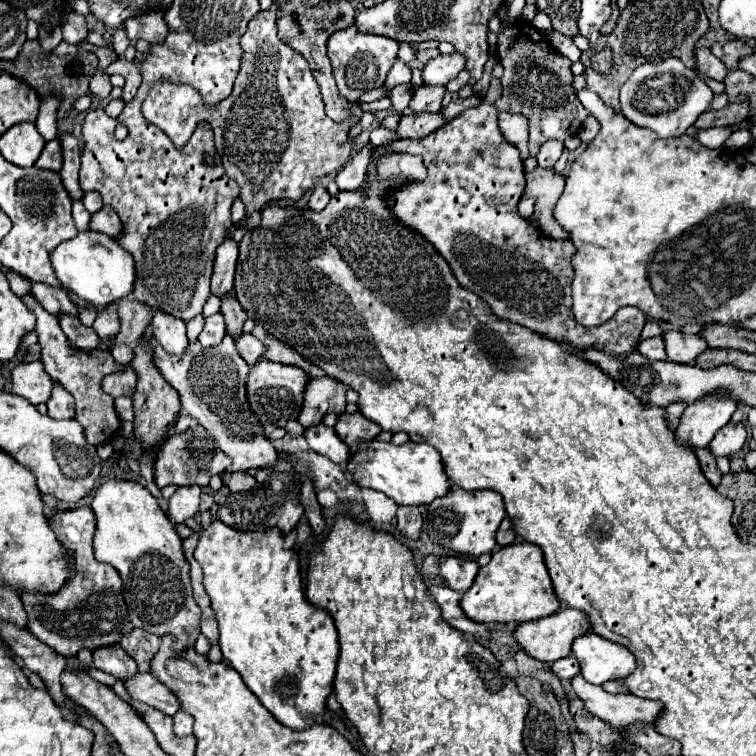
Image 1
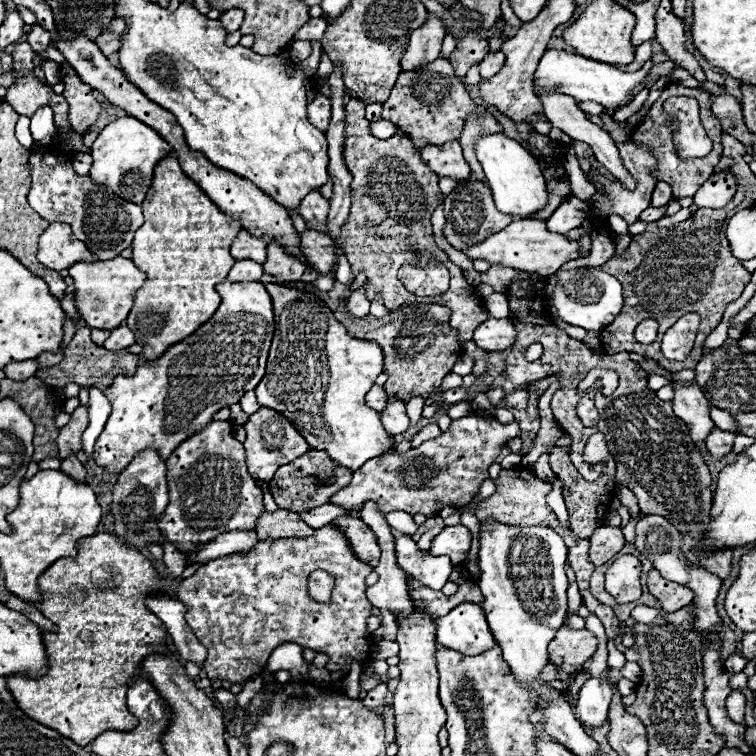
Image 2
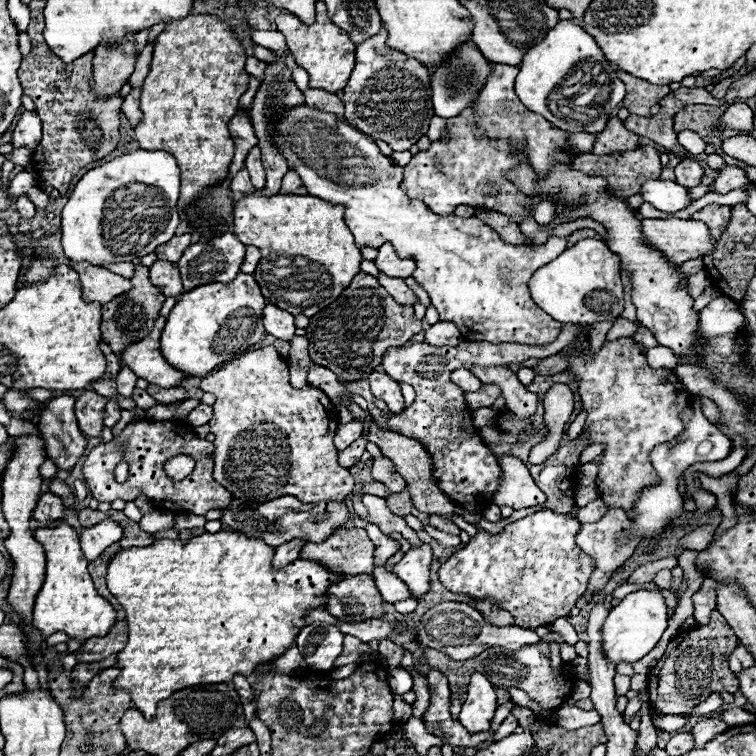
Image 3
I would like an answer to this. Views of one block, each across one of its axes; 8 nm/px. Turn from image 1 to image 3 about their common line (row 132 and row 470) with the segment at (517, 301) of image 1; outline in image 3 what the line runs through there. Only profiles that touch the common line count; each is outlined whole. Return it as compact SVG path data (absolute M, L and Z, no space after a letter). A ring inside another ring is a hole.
M564 326L562 334L548 346L524 346L524 344L460 344L458 348L448 348L440 346L434 348L426 342L414 342L414 344L404 344L400 348L392 348L386 352L382 366L388 376L400 382L408 382L416 390L416 400L412 406L408 406L402 414L394 414L388 422L386 428L392 432L398 432L402 436L418 440L426 452L430 454L432 462L432 472L438 488L442 494L452 498L454 504L466 510L482 512L492 504L494 492L500 488L500 478L502 470L498 464L498 458L492 456L492 450L486 446L486 442L480 438L478 428L472 422L472 410L468 410L464 392L452 384L450 374L456 368L470 368L474 364L490 364L490 366L506 366L510 362L524 362L528 358L548 358L566 344L570 344L578 334L578 328Z

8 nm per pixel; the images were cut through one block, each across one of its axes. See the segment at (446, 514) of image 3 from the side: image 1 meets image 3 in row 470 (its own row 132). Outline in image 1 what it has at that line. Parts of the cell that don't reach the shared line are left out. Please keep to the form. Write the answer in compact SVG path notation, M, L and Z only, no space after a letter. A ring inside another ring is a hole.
M422 112L422 114L412 114L412 116L402 116L398 124L398 136L400 138L426 138L434 130L438 130L444 124L444 114L436 112Z

